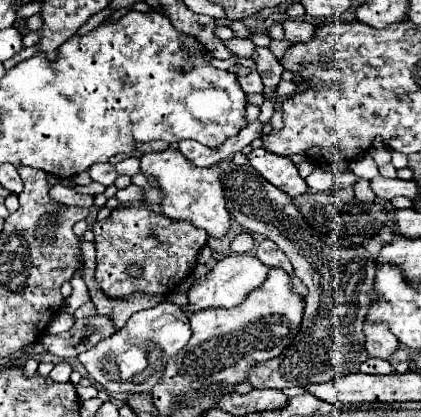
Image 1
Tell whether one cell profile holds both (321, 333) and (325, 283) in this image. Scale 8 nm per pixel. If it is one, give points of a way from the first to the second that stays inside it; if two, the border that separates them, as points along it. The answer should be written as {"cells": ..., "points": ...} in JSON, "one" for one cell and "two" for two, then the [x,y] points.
{"cells":"one","points":[[323,308]]}

